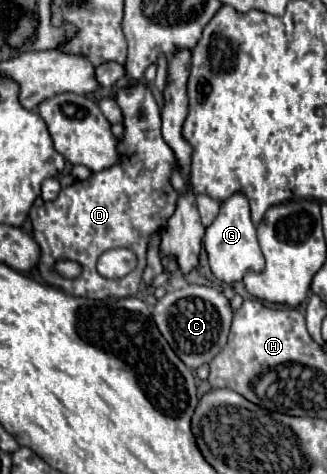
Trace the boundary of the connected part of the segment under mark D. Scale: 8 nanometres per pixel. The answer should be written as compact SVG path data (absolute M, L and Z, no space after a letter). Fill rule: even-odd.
M144 83L122 87L116 93L116 103L124 115L124 133L118 139L118 153L124 159L108 169L92 173L84 181L64 187L56 201L44 203L38 209L32 207L30 211L34 241L40 245L38 273L48 285L74 297L106 299L136 295L142 283L150 239L166 227L178 203L178 193L170 181L178 159L162 139L160 107L150 87ZM116 247L134 251L138 265L126 277L106 279L96 271L96 261L104 251ZM60 259L78 261L82 265L82 275L76 281L52 281L52 263Z

